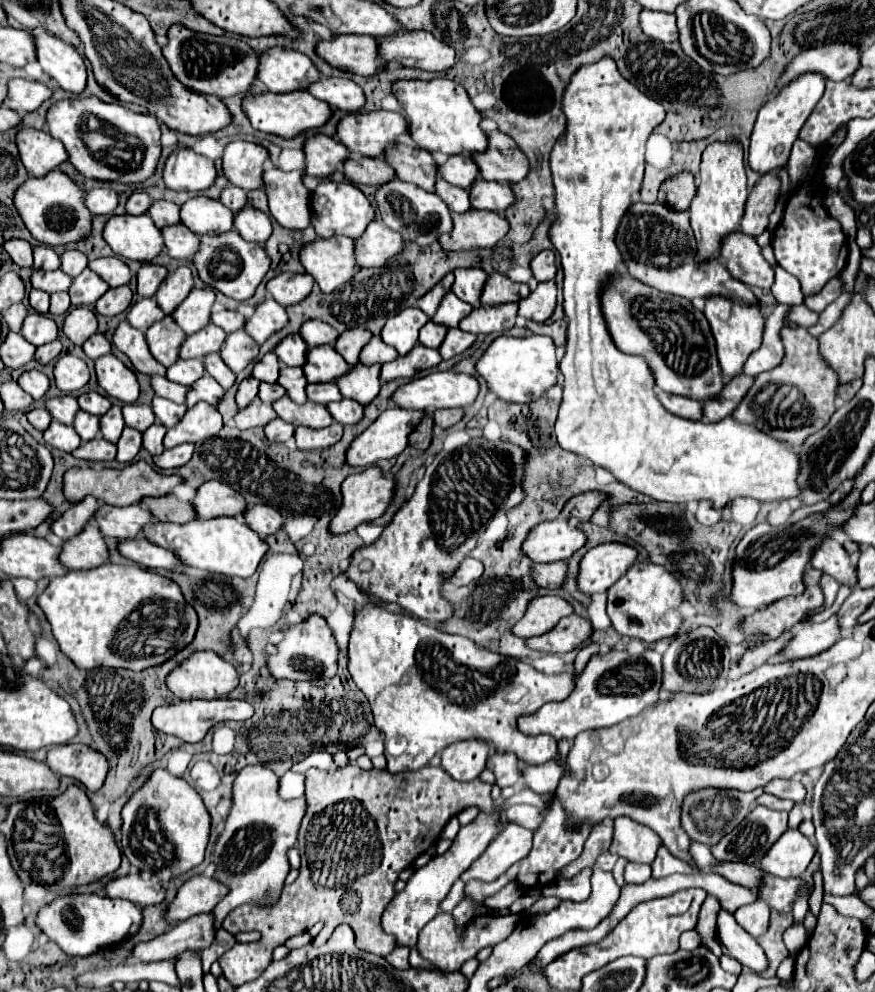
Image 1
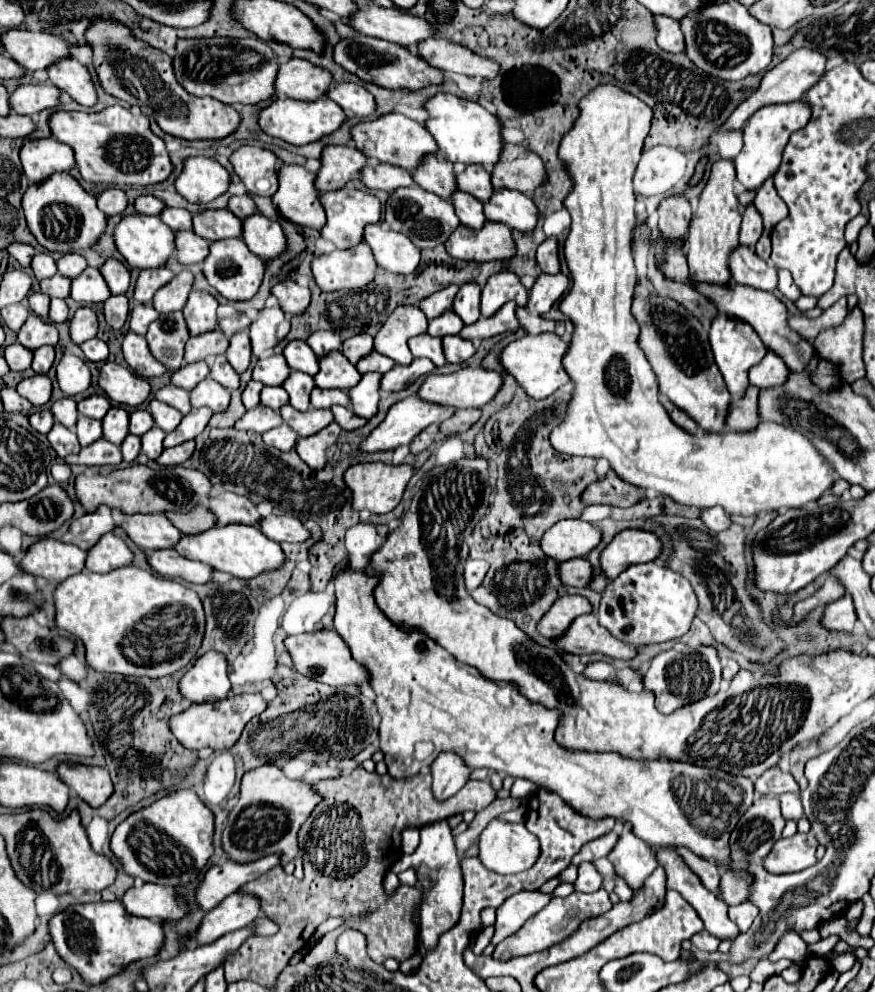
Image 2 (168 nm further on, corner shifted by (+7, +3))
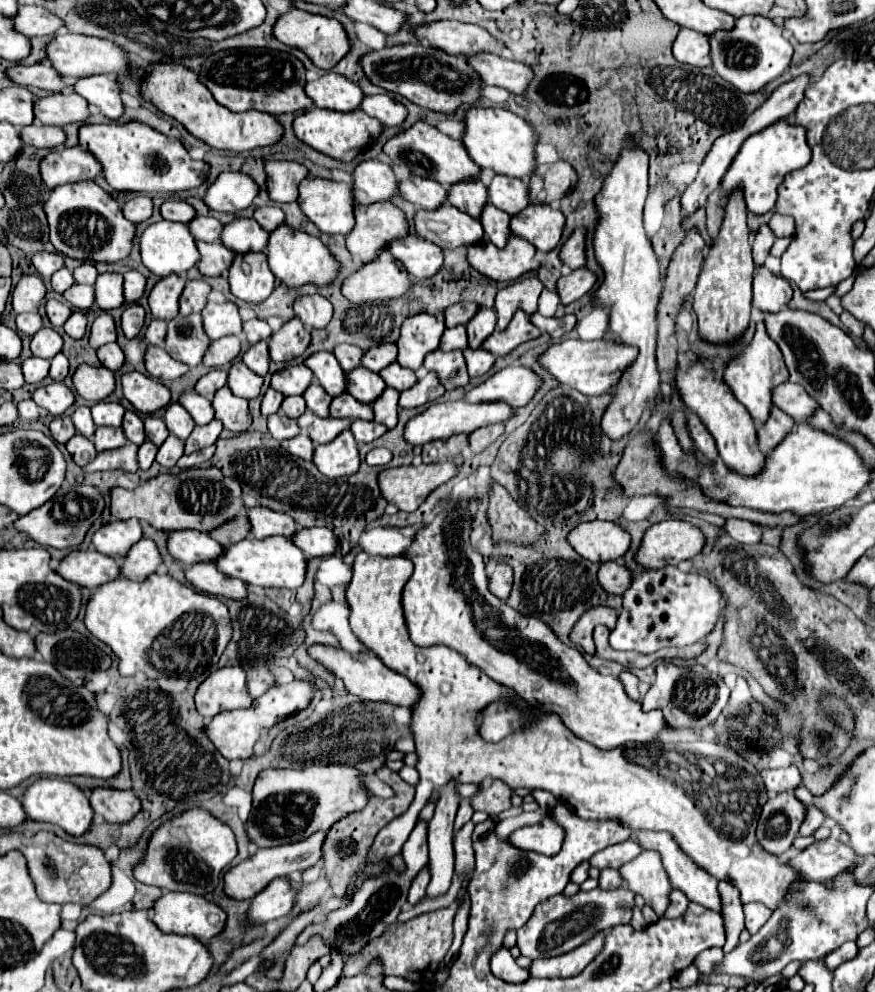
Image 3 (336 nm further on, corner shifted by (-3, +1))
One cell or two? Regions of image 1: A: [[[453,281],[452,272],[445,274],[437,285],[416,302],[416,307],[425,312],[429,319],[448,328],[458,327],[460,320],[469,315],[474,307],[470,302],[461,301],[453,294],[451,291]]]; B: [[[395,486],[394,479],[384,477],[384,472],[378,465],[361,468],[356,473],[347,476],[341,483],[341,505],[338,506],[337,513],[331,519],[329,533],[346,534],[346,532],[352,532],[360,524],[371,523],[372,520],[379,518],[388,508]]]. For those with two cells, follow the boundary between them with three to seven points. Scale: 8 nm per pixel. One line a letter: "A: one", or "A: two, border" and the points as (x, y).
A: two, border (450, 291), (447, 291), (442, 296), (431, 316), (432, 318)
B: one

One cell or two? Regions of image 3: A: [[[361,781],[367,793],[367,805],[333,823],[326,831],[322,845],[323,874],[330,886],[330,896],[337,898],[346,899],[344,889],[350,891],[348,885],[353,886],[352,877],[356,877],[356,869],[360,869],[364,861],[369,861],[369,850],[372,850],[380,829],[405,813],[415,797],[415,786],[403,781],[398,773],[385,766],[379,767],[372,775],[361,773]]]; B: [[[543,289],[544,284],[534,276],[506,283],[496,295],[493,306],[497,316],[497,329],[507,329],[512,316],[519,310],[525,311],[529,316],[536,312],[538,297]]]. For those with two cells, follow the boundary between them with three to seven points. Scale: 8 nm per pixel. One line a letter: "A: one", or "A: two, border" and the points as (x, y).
A: two, border (376, 771), (374, 774), (391, 788), (393, 795), (387, 798), (367, 793)
B: one

